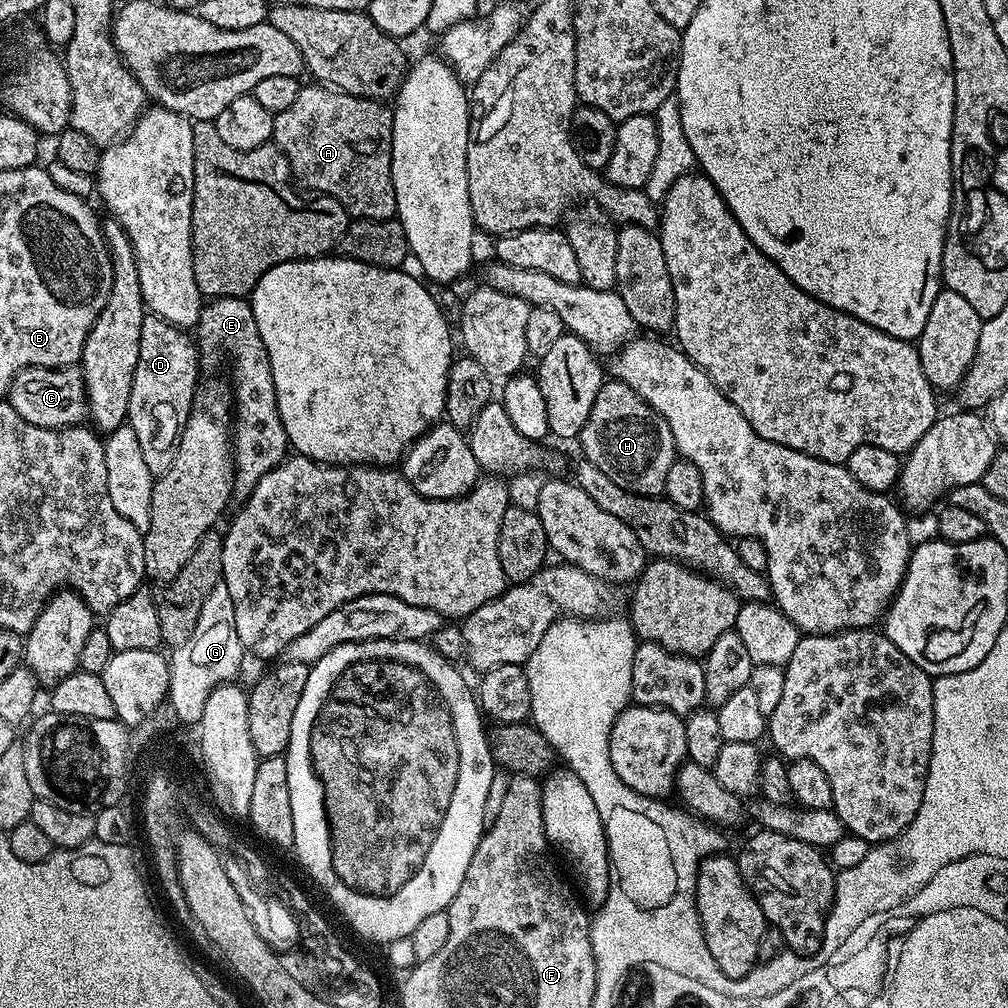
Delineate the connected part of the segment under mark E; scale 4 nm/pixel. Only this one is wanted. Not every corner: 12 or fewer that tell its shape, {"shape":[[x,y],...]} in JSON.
{"shape":[[209,299],[194,329],[205,369],[232,363],[234,475],[243,502],[289,455],[247,299]]}

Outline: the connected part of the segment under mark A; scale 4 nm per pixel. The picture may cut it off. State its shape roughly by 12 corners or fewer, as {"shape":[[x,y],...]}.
{"shape":[[319,82],[272,118],[291,179],[396,216],[392,108]]}

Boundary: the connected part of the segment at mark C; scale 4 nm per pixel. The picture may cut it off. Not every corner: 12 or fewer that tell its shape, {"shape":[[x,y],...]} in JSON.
{"shape":[[79,367],[23,368],[6,397],[26,422],[89,419]]}

